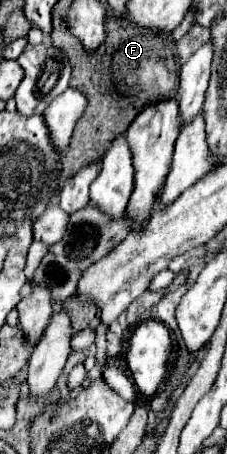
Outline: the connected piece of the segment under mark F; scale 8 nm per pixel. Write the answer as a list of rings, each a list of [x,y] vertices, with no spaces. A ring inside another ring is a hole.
[[[111,16],[107,18],[107,40],[103,42],[103,46],[99,46],[95,54],[87,54],[83,46],[79,44],[79,40],[71,38],[71,34],[67,32],[69,32],[67,26],[59,26],[59,24],[53,26],[51,42],[57,50],[63,50],[63,54],[67,54],[73,66],[69,86],[75,90],[81,90],[81,94],[89,102],[85,114],[77,120],[77,126],[71,136],[71,144],[61,160],[63,176],[71,178],[83,166],[91,164],[97,158],[103,158],[113,138],[119,134],[125,134],[133,118],[147,104],[151,102],[155,104],[155,102],[173,98],[177,94],[181,62],[187,62],[187,58],[191,58],[191,54],[199,46],[211,40],[211,30],[195,24],[177,42],[177,48],[175,48],[175,40],[169,34],[153,36],[153,30],[137,28],[137,26],[127,24],[125,20],[119,22],[119,18]],[[103,100],[105,100],[105,112],[103,112]]]

